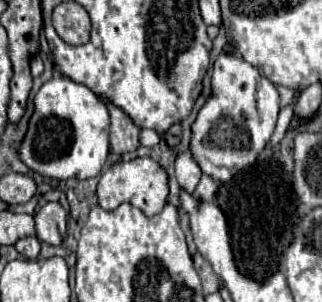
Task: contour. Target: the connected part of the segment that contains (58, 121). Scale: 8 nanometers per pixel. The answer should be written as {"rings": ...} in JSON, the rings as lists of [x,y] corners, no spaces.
{"rings":[[[53,76],[39,88],[39,92],[33,98],[33,104],[35,110],[31,114],[27,134],[17,150],[25,166],[45,178],[57,178],[57,180],[97,176],[109,154],[109,112],[107,106],[97,98],[97,94],[83,84],[73,82],[67,76]]]}

